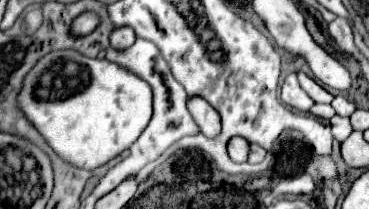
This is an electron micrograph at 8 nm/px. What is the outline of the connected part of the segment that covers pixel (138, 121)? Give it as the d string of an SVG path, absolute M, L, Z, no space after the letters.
M72 49L52 51L42 57L26 75L18 101L24 115L34 123L50 147L62 159L82 169L96 169L120 155L140 137L152 117L152 89L144 79L108 59L90 59Z

